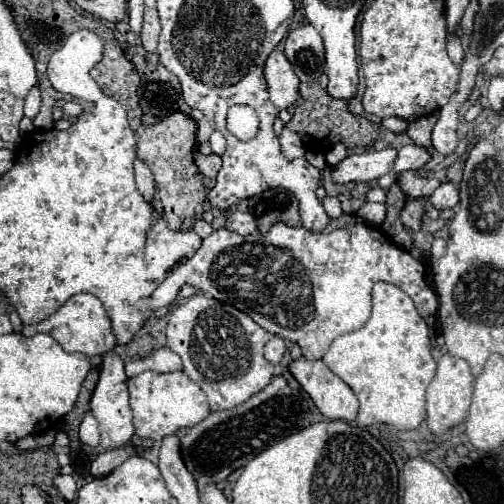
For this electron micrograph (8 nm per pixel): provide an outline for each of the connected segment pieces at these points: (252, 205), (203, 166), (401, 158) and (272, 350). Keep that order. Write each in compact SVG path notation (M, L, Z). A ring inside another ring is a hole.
M270 189L248 199L248 211L256 217L260 233L266 233L274 223L300 225L298 199L286 189Z
M194 151L194 159L196 159L196 165L200 169L200 173L204 175L206 181L212 181L216 179L218 175L218 169L222 167L222 157L220 155L202 155L200 151Z
M410 143L410 145L404 145L404 147L398 149L398 157L396 157L396 161L394 161L390 171L396 173L396 175L402 173L402 171L410 171L410 169L418 171L418 169L422 169L426 165L428 159L430 159L428 149Z
M272 337L272 339L266 343L264 357L266 357L270 363L280 363L284 351L286 351L286 347L284 347L284 339L282 339L282 337Z

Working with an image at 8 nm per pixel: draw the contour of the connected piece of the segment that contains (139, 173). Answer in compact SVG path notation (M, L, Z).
M140 159L134 161L134 171L136 171L136 187L142 193L142 197L150 203L152 197L154 197L154 177L152 177L152 171Z

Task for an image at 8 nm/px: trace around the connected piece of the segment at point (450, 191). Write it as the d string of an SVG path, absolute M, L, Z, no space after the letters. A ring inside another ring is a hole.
M442 183L432 195L430 195L430 203L440 211L440 209L452 209L456 207L460 201L458 197L458 189L452 183Z

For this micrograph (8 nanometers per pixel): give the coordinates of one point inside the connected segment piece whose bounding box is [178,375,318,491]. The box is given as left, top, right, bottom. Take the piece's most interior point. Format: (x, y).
(225, 440)

